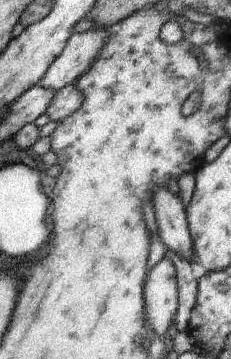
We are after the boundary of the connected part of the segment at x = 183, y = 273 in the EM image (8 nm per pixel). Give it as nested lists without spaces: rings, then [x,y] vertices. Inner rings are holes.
[[[165,248],[163,258],[168,259],[176,270],[176,291],[178,294],[176,311],[174,312],[176,332],[188,333],[190,310],[195,304],[198,291],[197,281],[193,278],[189,261],[178,257],[167,248]]]

